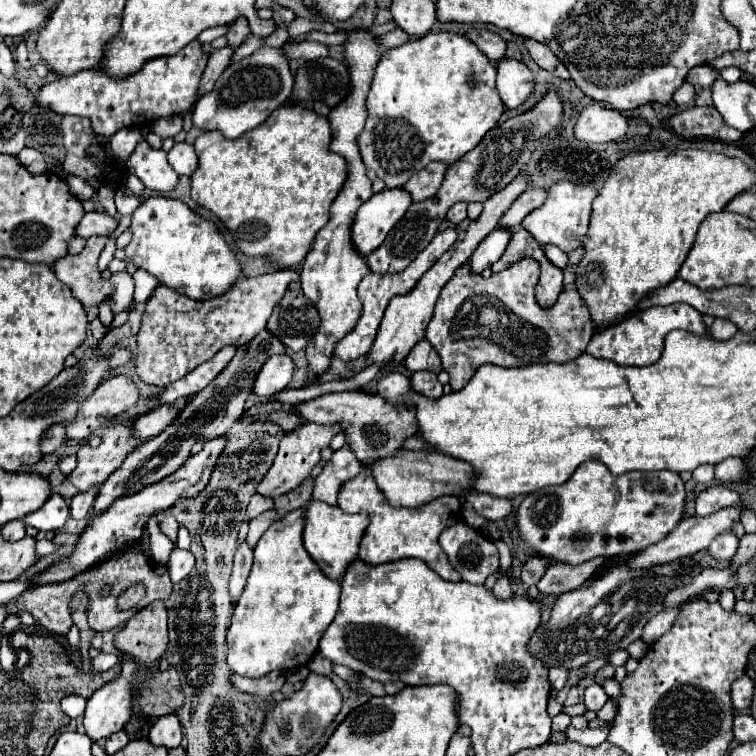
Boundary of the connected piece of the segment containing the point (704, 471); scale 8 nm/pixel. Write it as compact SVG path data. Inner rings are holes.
M702 465L692 473L692 479L696 483L710 483L714 479L714 467L712 465Z

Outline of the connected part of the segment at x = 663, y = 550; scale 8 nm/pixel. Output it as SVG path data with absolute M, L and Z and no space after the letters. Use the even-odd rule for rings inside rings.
M734 505L734 507L726 507L726 509L720 509L716 513L712 513L710 517L690 517L690 519L684 519L666 539L662 539L660 543L652 545L652 547L646 547L644 551L638 551L636 555L632 555L630 559L626 559L626 567L632 567L634 571L636 569L644 569L644 567L654 567L654 565L664 565L664 563L672 563L676 559L682 559L682 557L688 557L688 555L694 555L702 549L706 549L710 545L710 541L726 531L726 529L732 529L732 525L736 521L740 521L740 511L742 507L740 505Z

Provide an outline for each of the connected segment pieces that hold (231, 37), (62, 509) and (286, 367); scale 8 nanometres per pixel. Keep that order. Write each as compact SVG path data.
M238 19L234 25L230 25L230 29L228 29L228 33L226 33L228 45L238 49L238 47L248 39L250 33L252 33L252 31L250 31L250 27L248 27L248 21L246 21L246 19Z
M54 493L38 511L28 513L24 517L24 523L36 527L38 531L58 531L64 527L68 515L68 503L64 501L64 497Z
M272 355L266 359L264 367L260 367L260 375L256 375L254 393L258 397L272 397L288 387L294 373L294 363L288 355Z

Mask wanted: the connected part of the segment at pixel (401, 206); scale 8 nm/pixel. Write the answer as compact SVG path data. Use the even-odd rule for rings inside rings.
M384 189L374 193L356 211L350 227L350 239L360 255L368 255L382 245L388 231L408 211L412 199L404 189Z

